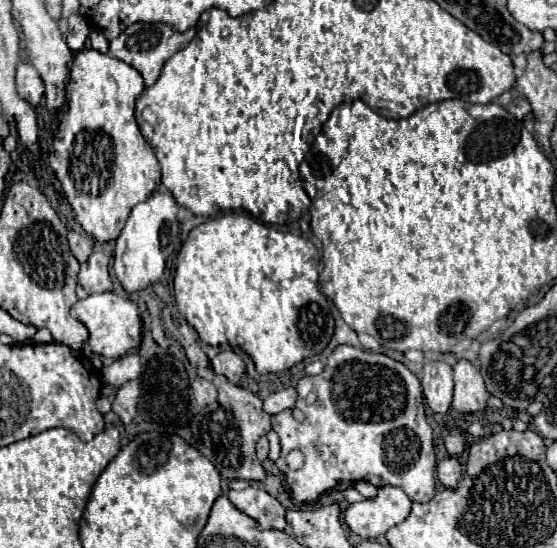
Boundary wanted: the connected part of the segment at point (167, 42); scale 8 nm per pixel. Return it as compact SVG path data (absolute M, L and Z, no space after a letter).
M135 23L135 25L127 27L117 39L113 39L109 43L109 55L115 57L115 59L125 61L131 67L135 67L141 73L141 77L145 79L145 85L151 87L157 81L157 77L159 77L165 61L169 57L173 57L179 49L187 47L193 37L195 37L195 29L179 33L179 31L175 31L175 29L171 29L169 25L163 25L163 23L159 23L159 25Z

